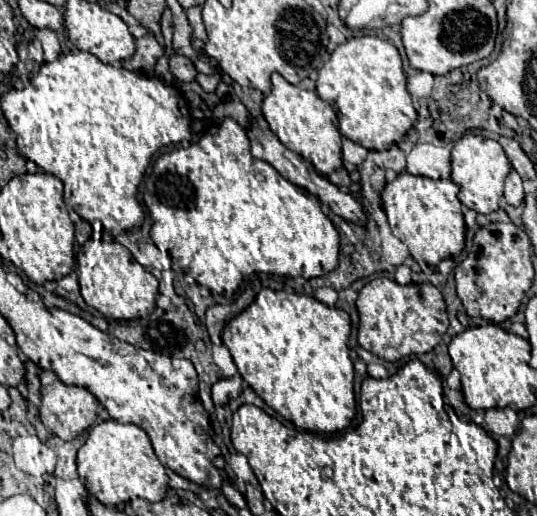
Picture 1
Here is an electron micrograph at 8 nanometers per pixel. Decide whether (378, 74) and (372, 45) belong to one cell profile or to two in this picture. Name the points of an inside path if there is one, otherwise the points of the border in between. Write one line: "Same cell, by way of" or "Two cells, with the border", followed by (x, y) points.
Same cell, by way of (376, 63)

